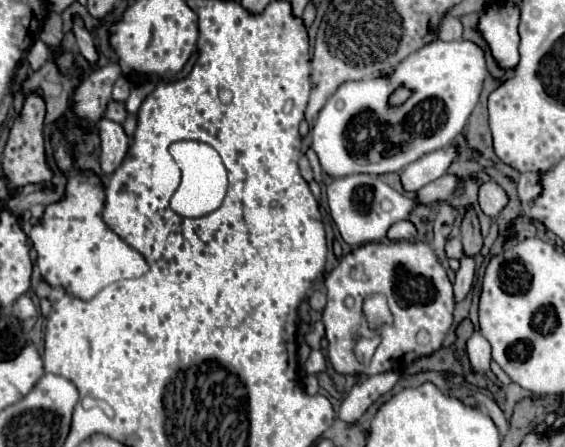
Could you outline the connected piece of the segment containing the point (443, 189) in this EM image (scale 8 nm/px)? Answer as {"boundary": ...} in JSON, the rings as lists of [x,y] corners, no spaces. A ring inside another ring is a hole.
{"boundary":[[[444,175],[438,181],[422,187],[418,191],[418,201],[424,203],[424,205],[428,205],[428,203],[434,203],[438,199],[448,199],[460,183],[462,183],[460,177],[456,177],[456,175]]]}

